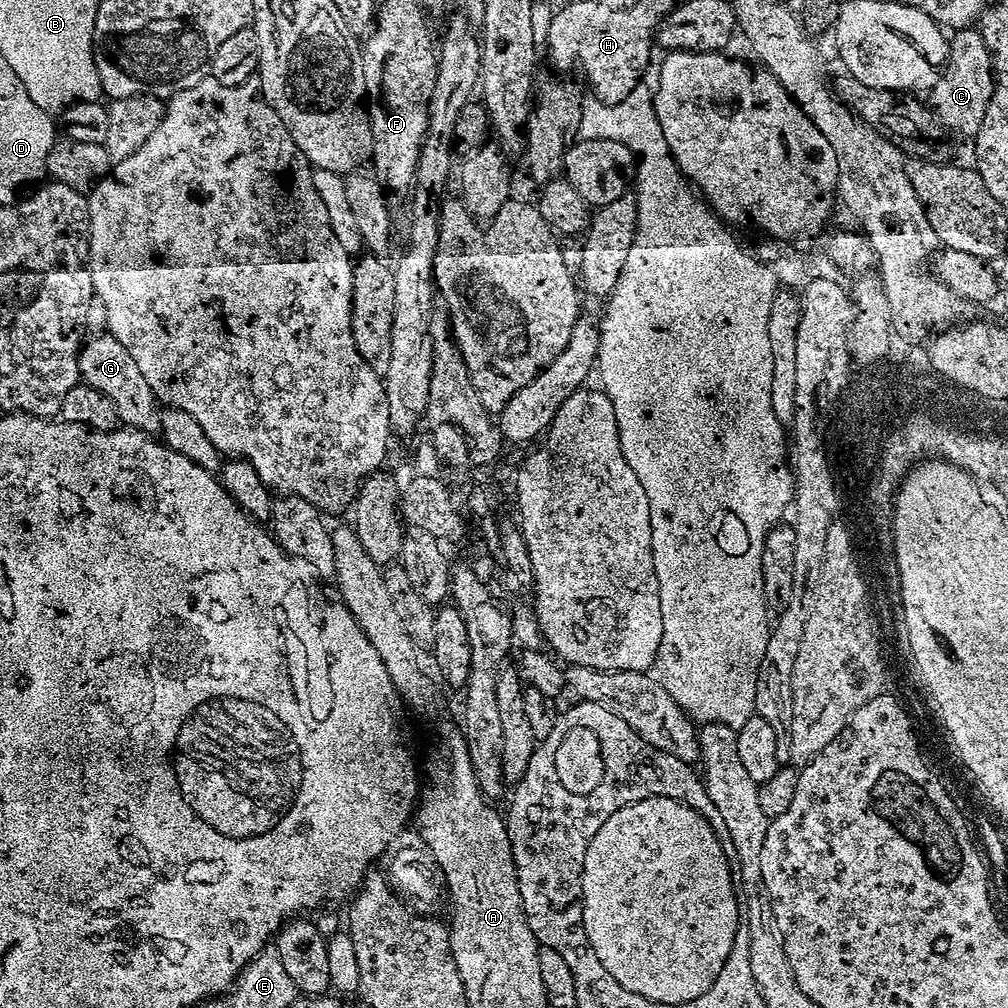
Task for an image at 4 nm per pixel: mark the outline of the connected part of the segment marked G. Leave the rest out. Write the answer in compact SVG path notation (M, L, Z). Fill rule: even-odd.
M109 332L96 334L88 339L81 345L79 354L79 372L83 383L107 394L114 402L117 421L121 425L137 427L149 434L157 433L160 428L160 406L150 390L150 384L143 377L138 362L134 361L126 346Z

